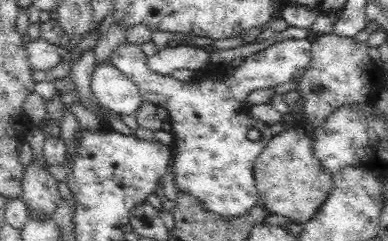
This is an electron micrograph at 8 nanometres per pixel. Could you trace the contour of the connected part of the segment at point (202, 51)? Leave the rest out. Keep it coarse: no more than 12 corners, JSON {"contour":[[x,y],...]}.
{"contour":[[166,46],[149,58],[156,75],[196,71],[211,62],[212,48]]}

